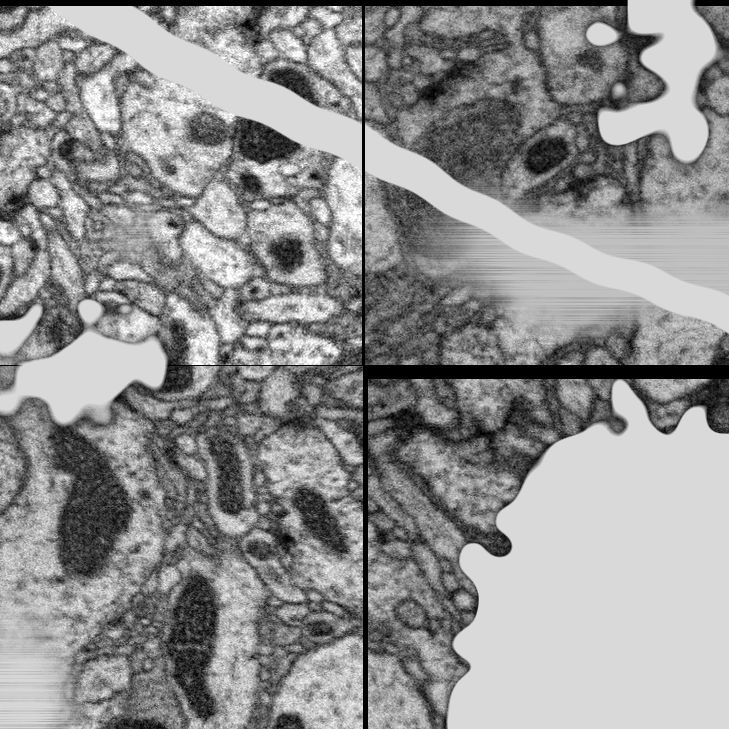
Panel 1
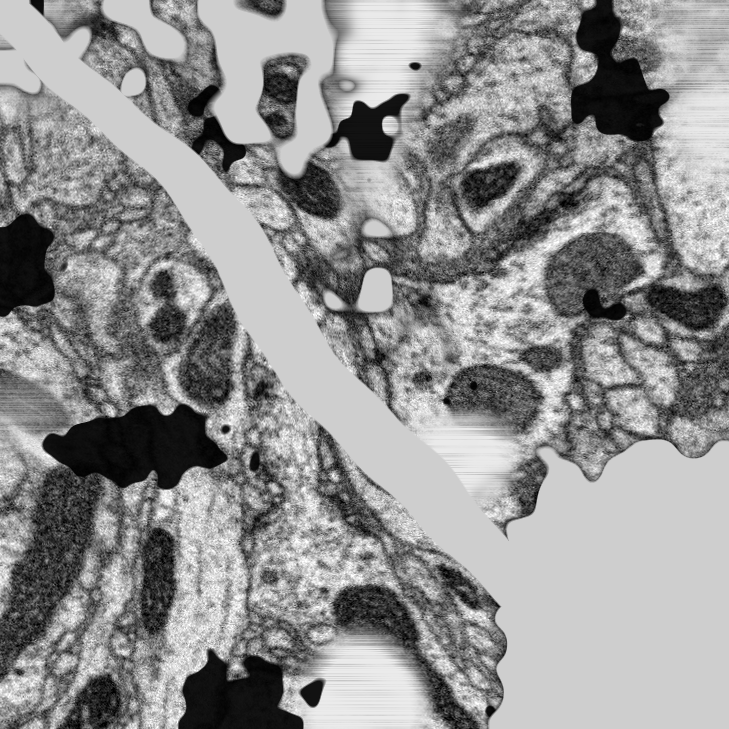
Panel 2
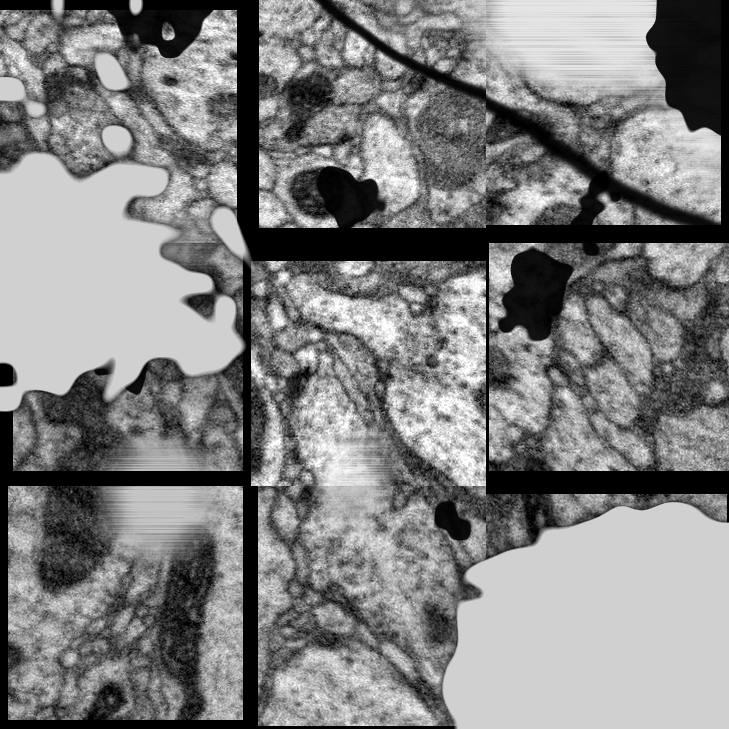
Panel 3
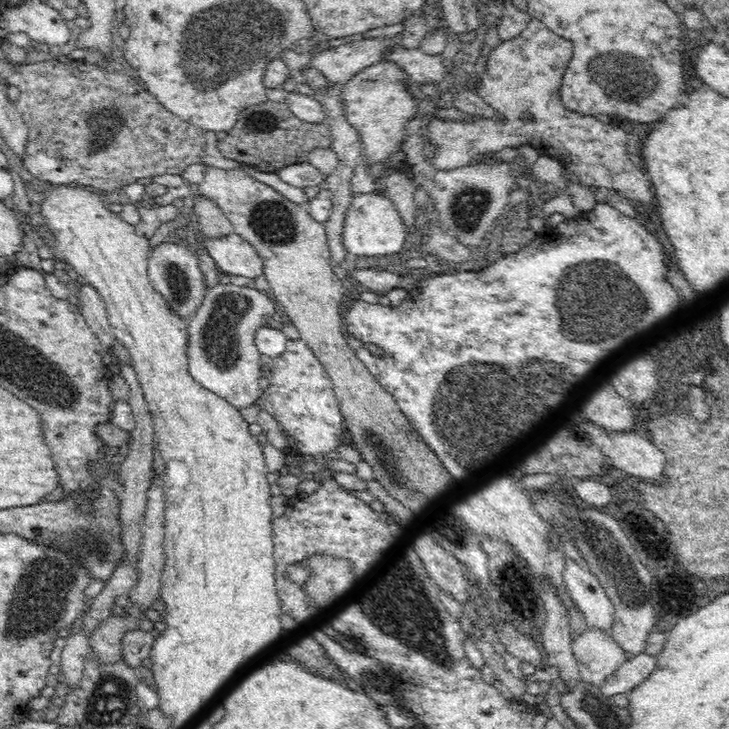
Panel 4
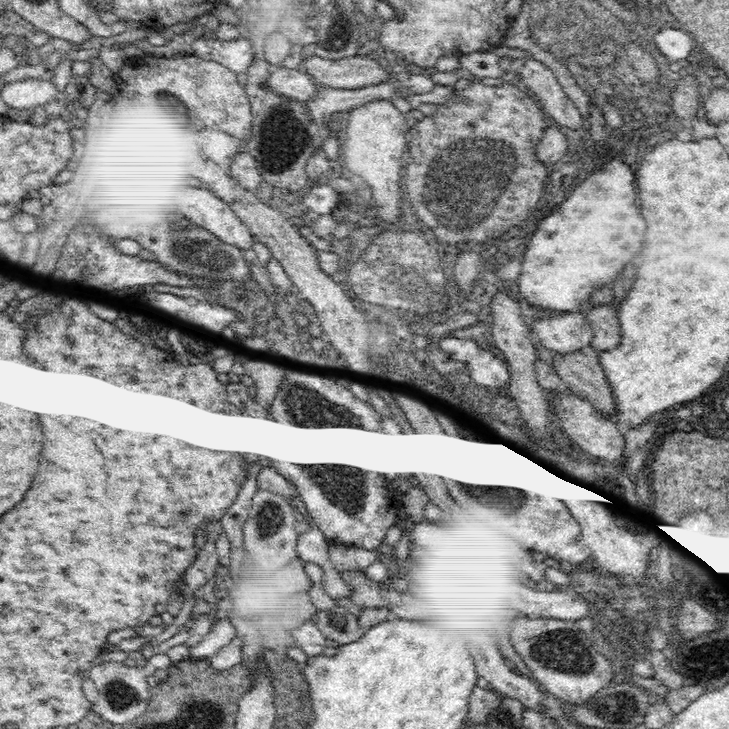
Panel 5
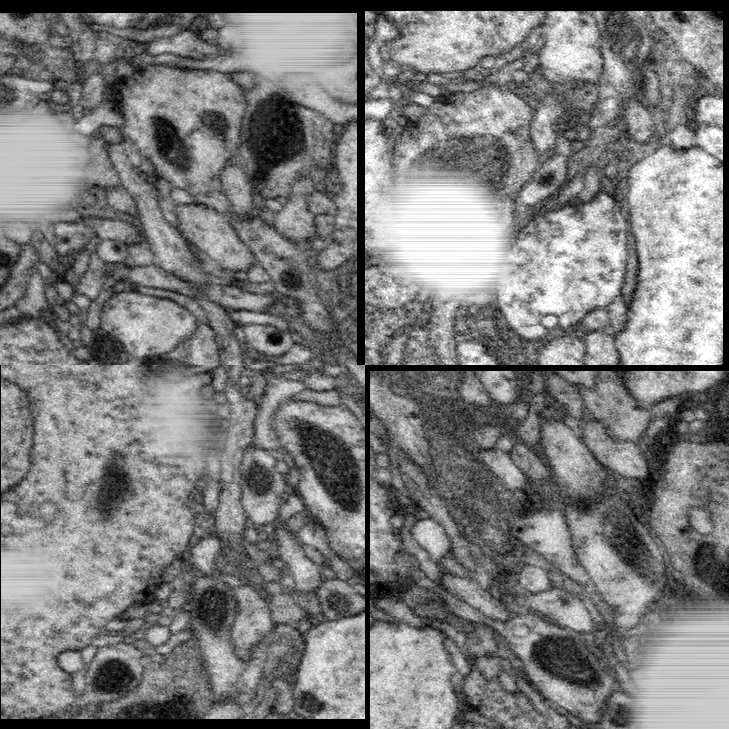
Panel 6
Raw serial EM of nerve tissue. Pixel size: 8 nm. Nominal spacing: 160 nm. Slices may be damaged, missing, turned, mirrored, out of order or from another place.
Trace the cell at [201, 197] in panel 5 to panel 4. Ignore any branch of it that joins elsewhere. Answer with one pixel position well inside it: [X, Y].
[233, 255]

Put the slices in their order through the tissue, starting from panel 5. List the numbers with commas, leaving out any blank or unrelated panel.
5, 6, 1, 3, 2, 4

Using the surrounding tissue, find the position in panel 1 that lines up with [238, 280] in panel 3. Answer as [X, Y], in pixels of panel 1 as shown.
[203, 359]

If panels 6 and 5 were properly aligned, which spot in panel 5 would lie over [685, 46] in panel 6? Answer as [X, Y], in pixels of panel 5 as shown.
[693, 24]

